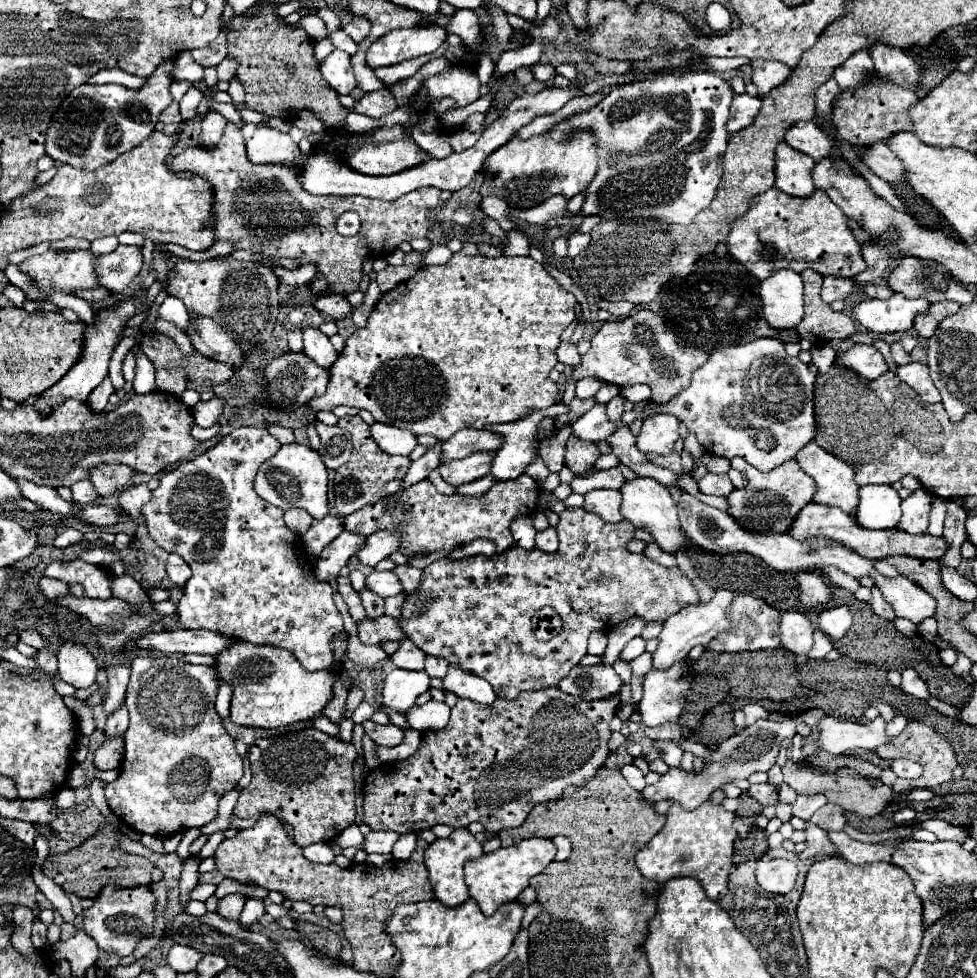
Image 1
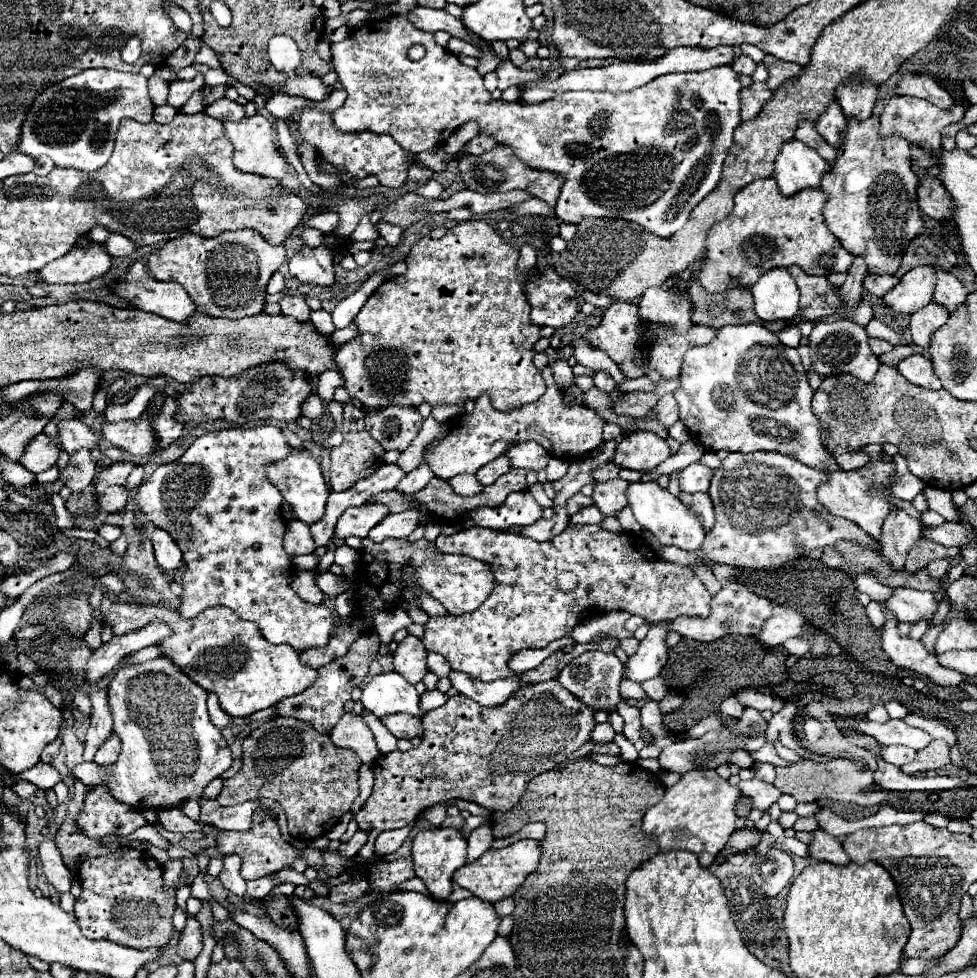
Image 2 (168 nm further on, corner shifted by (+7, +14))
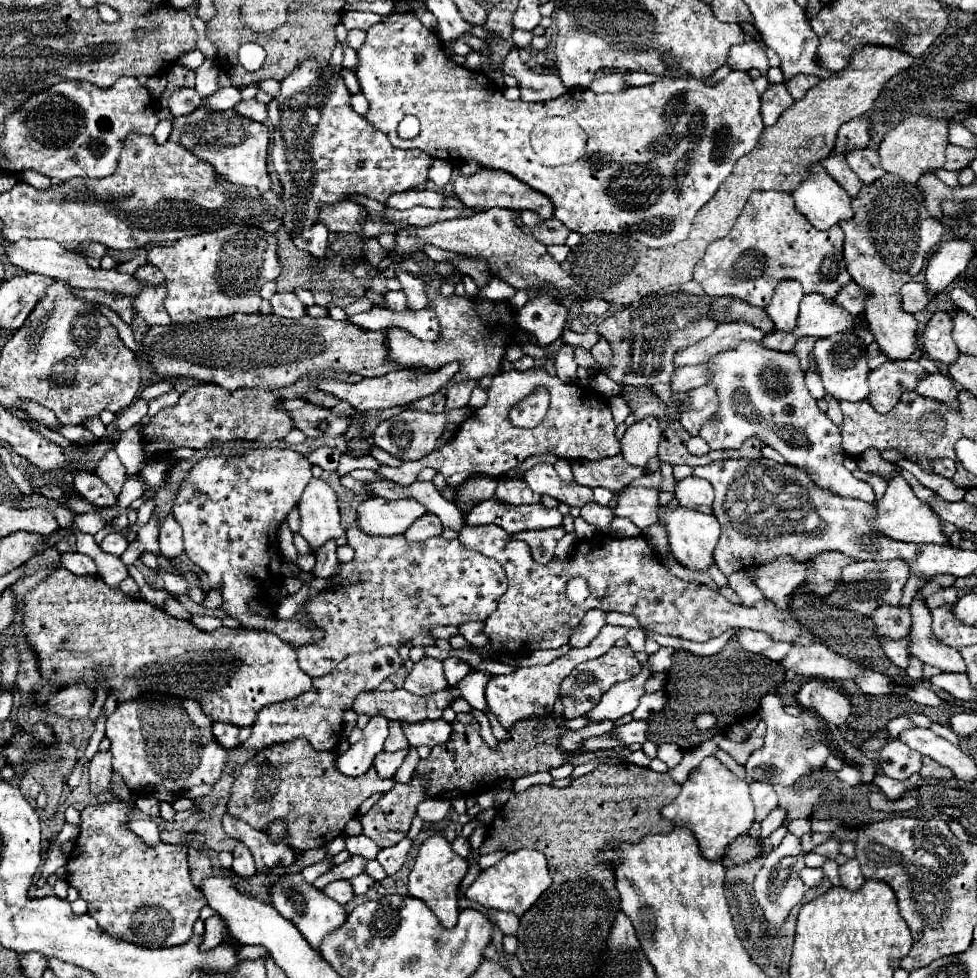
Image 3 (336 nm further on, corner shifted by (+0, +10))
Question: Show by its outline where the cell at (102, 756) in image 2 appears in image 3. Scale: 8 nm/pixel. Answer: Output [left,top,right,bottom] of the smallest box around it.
[65,773,207,947]

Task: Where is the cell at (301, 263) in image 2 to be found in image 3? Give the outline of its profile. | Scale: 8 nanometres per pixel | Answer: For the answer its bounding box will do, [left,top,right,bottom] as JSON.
[269,59,433,261]

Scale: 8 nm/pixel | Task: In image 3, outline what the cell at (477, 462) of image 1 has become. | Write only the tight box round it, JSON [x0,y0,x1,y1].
[375,367,619,487]

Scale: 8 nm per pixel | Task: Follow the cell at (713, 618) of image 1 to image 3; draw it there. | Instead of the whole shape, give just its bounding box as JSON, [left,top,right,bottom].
[587,665,653,723]

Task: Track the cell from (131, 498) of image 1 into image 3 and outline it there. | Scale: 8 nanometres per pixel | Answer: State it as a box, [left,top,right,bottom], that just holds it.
[95,449,125,493]

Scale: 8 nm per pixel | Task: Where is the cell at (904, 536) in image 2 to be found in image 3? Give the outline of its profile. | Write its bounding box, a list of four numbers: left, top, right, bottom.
[825,559,909,615]

